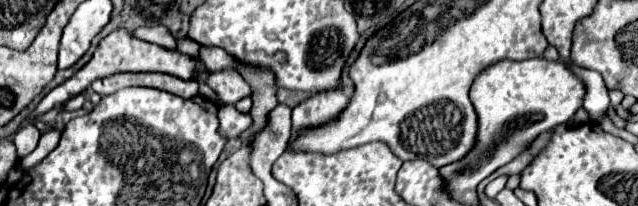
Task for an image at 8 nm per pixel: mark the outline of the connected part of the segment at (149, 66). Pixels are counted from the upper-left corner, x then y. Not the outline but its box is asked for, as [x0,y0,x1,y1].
[24,28,194,122]

